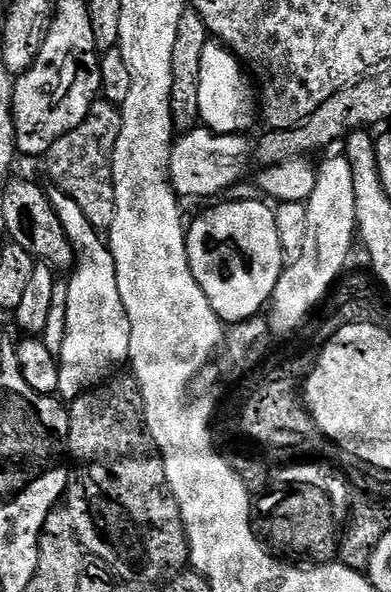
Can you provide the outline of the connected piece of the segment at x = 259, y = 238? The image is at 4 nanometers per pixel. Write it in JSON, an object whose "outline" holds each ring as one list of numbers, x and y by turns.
{"outline":[[263,199,260,200,236,200,233,204,220,204,202,213,193,224,191,221,186,232,190,270,198,286,202,286,202,294,210,298,214,314,218,314,218,318,228,326,259,317,271,301,278,286,278,278,284,273,284,250,279,241,278,226,275,225,276,214,271,207,268,209,263,204]]}

